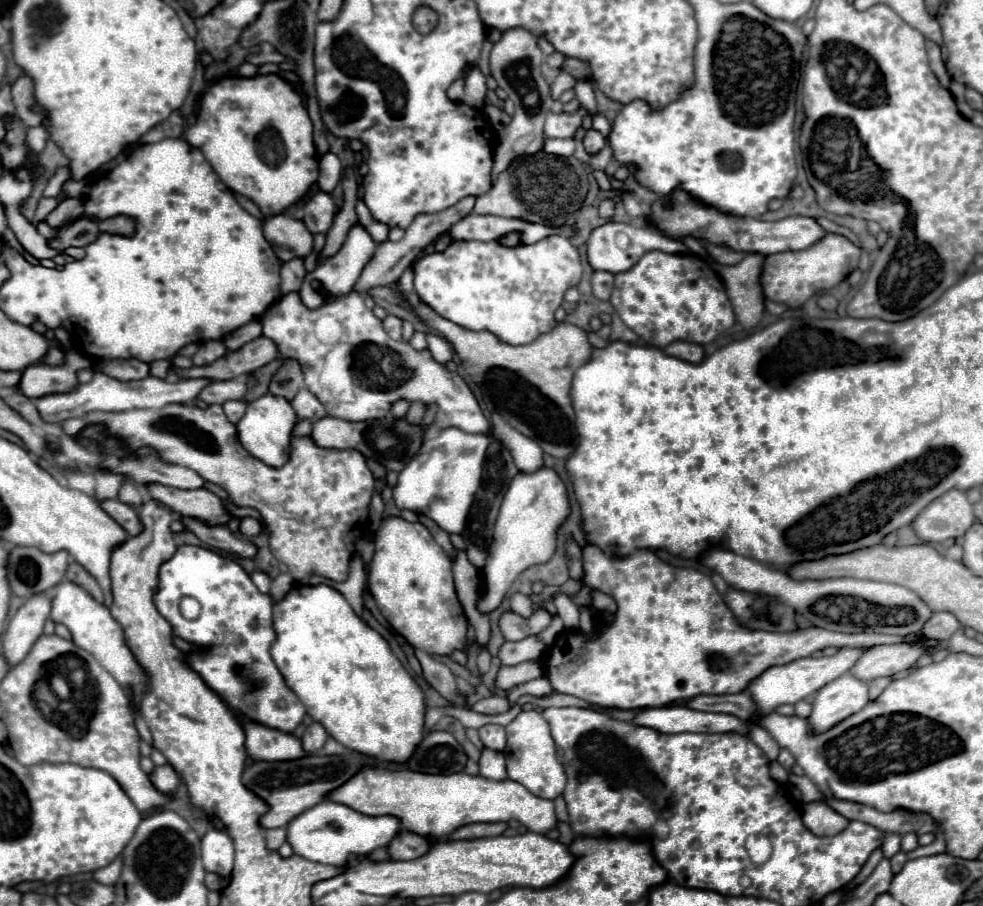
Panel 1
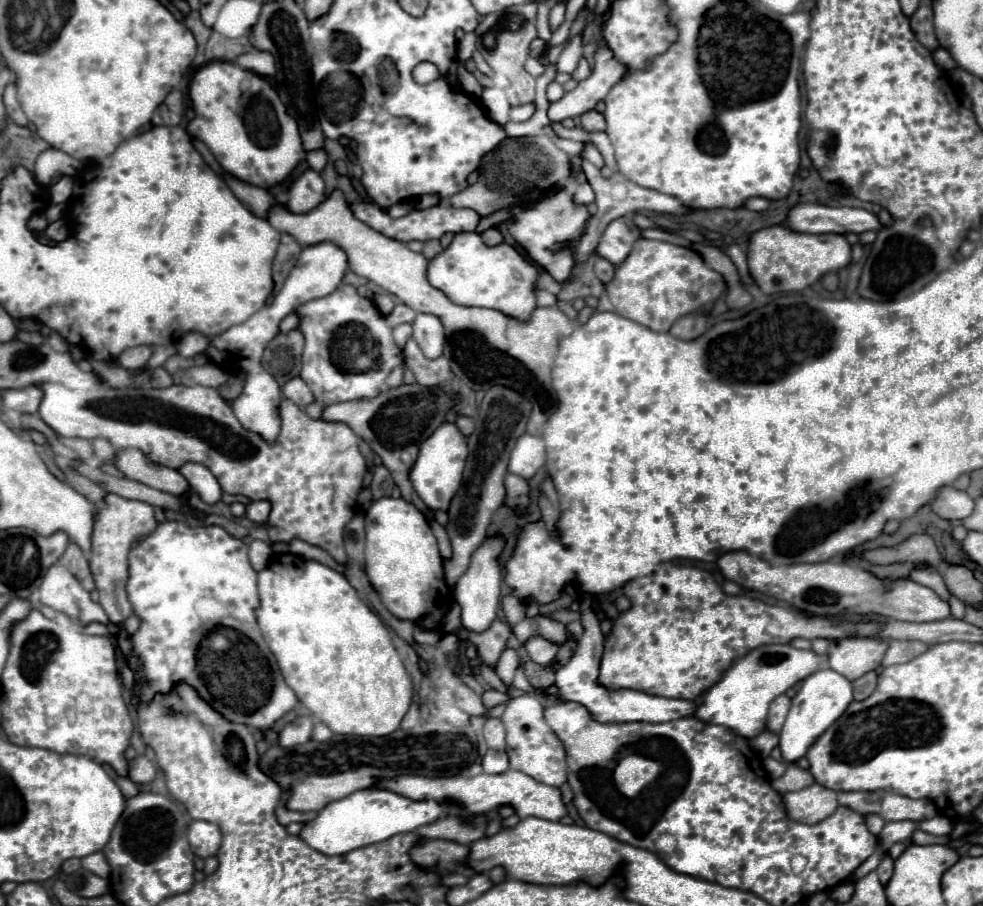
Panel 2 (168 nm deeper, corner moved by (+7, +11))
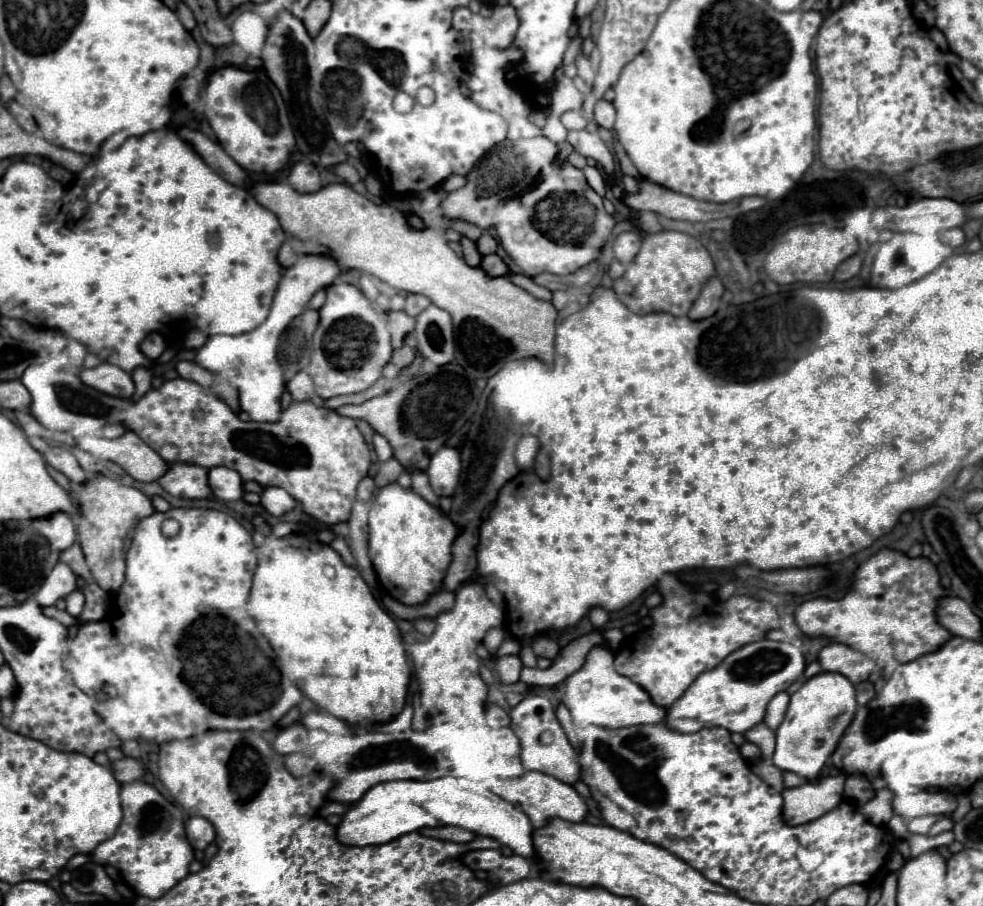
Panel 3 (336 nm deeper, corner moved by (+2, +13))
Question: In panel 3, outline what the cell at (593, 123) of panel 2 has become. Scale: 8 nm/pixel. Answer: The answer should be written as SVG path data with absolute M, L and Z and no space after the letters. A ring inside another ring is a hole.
M605 99L597 101L595 105L595 121L599 127L603 129L613 129L613 121L615 121L615 109L611 103L607 103Z

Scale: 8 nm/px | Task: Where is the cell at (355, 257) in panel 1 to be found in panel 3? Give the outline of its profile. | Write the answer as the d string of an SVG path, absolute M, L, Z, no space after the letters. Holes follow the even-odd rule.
M301 255L293 267L285 269L285 275L281 277L281 285L273 297L269 317L259 327L241 335L215 335L197 351L195 363L199 363L201 367L213 373L215 373L215 365L231 367L231 369L225 369L225 373L233 373L231 375L233 383L239 387L241 409L253 421L275 423L279 419L281 393L285 389L283 371L277 363L277 349L275 349L279 343L279 335L289 327L289 323L299 313L303 313L303 307L307 307L309 299L319 289L327 289L339 275L341 275L341 269L335 259L329 259L329 255Z

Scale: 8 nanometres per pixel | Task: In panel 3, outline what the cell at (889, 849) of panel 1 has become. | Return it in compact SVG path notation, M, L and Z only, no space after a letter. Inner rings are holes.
M927 815L927 817L915 817L915 819L911 819L911 821L907 823L907 827L909 827L911 833L927 835L929 829L931 829L931 825L933 825L935 821L937 821L937 817L931 817L931 815Z

